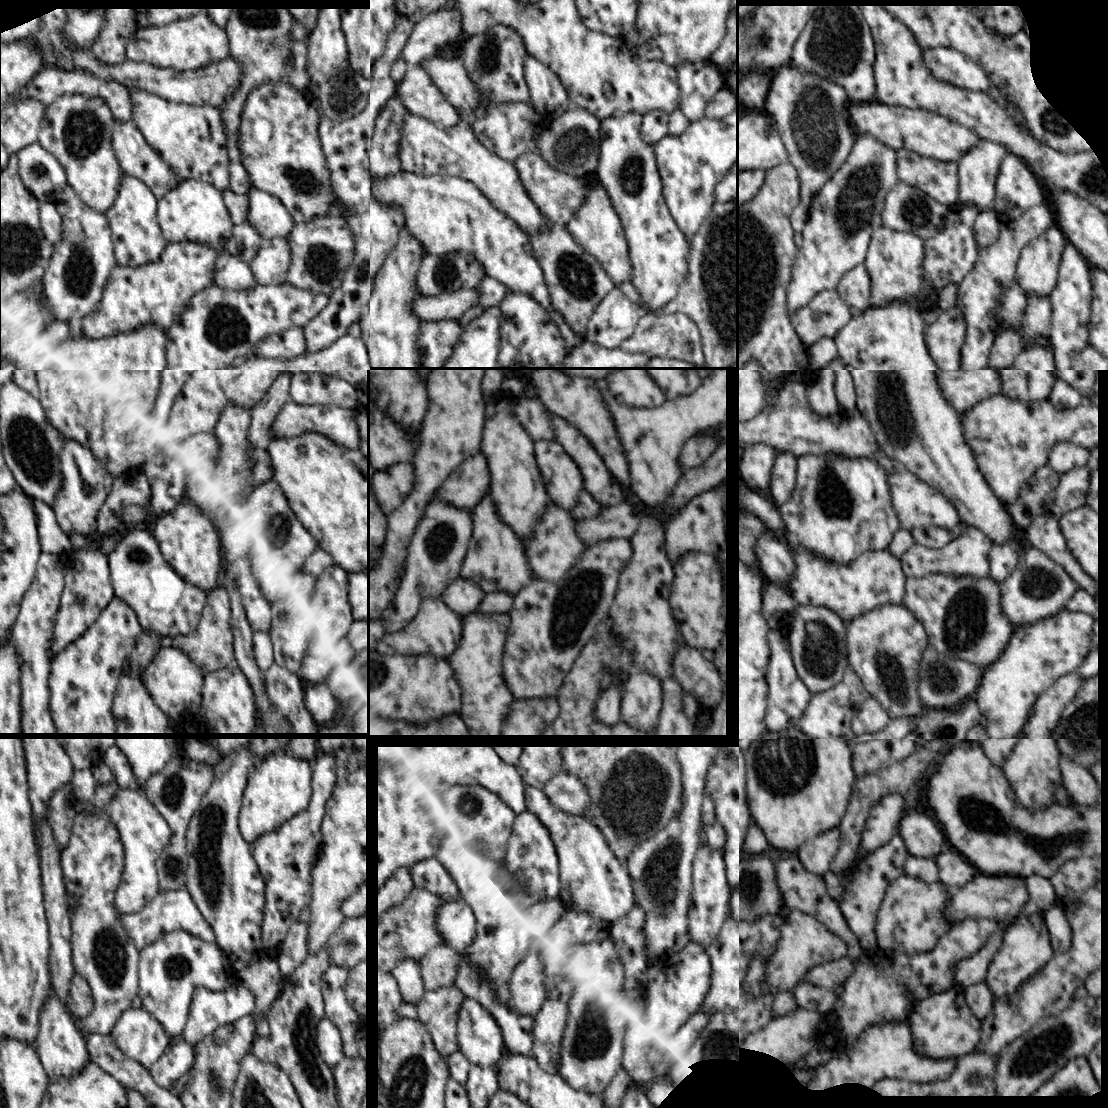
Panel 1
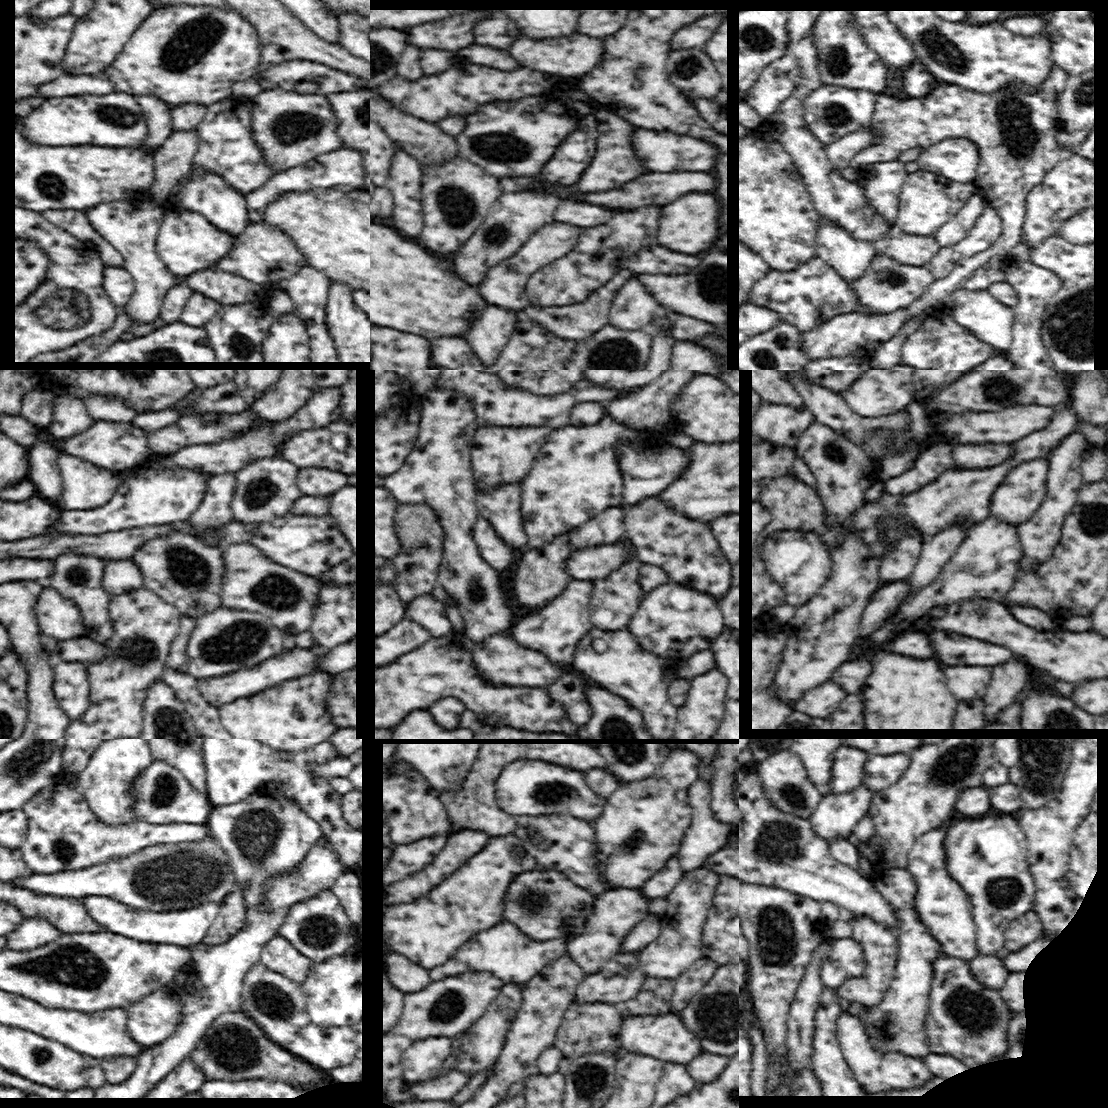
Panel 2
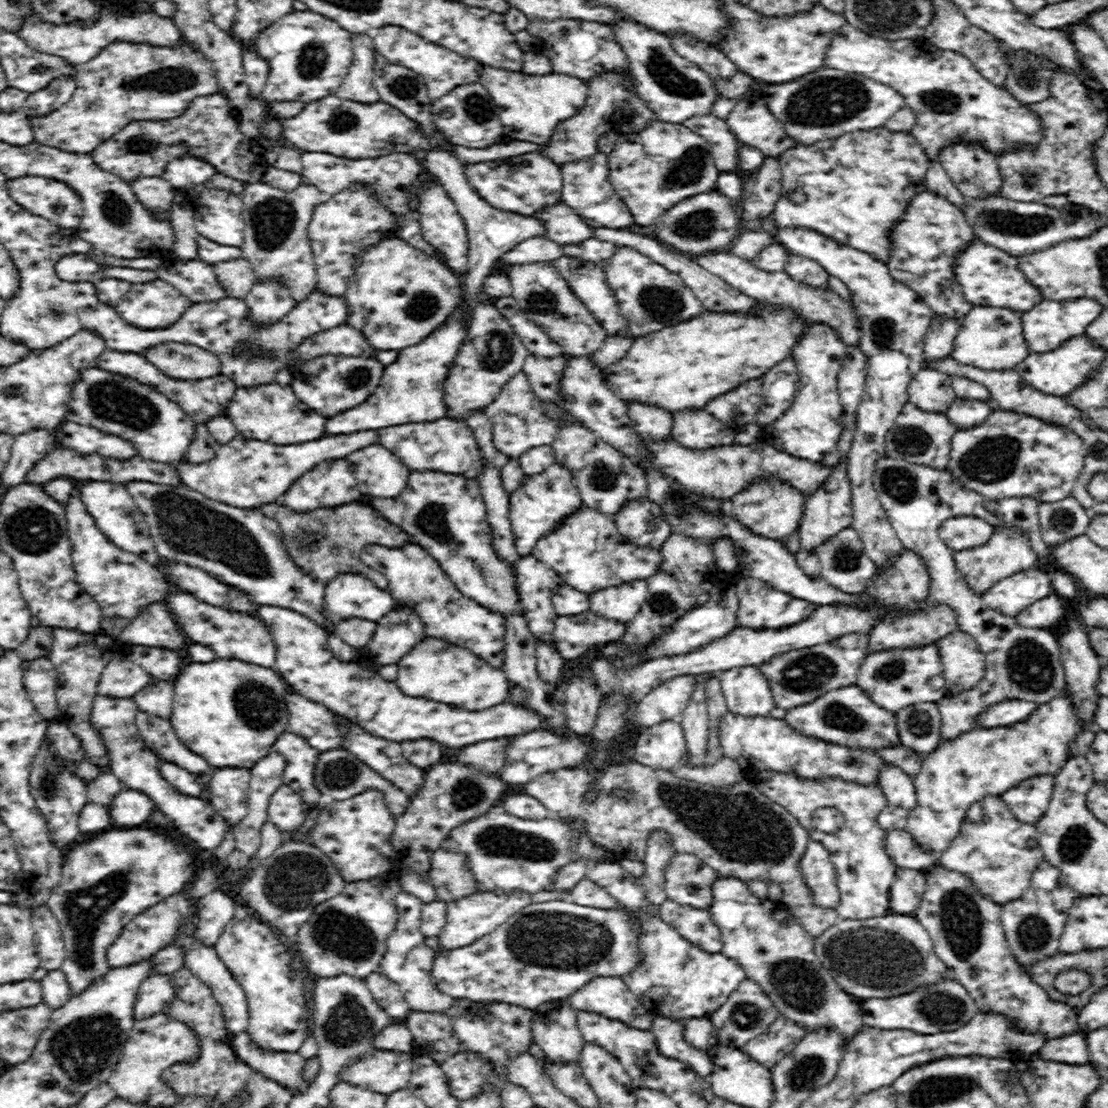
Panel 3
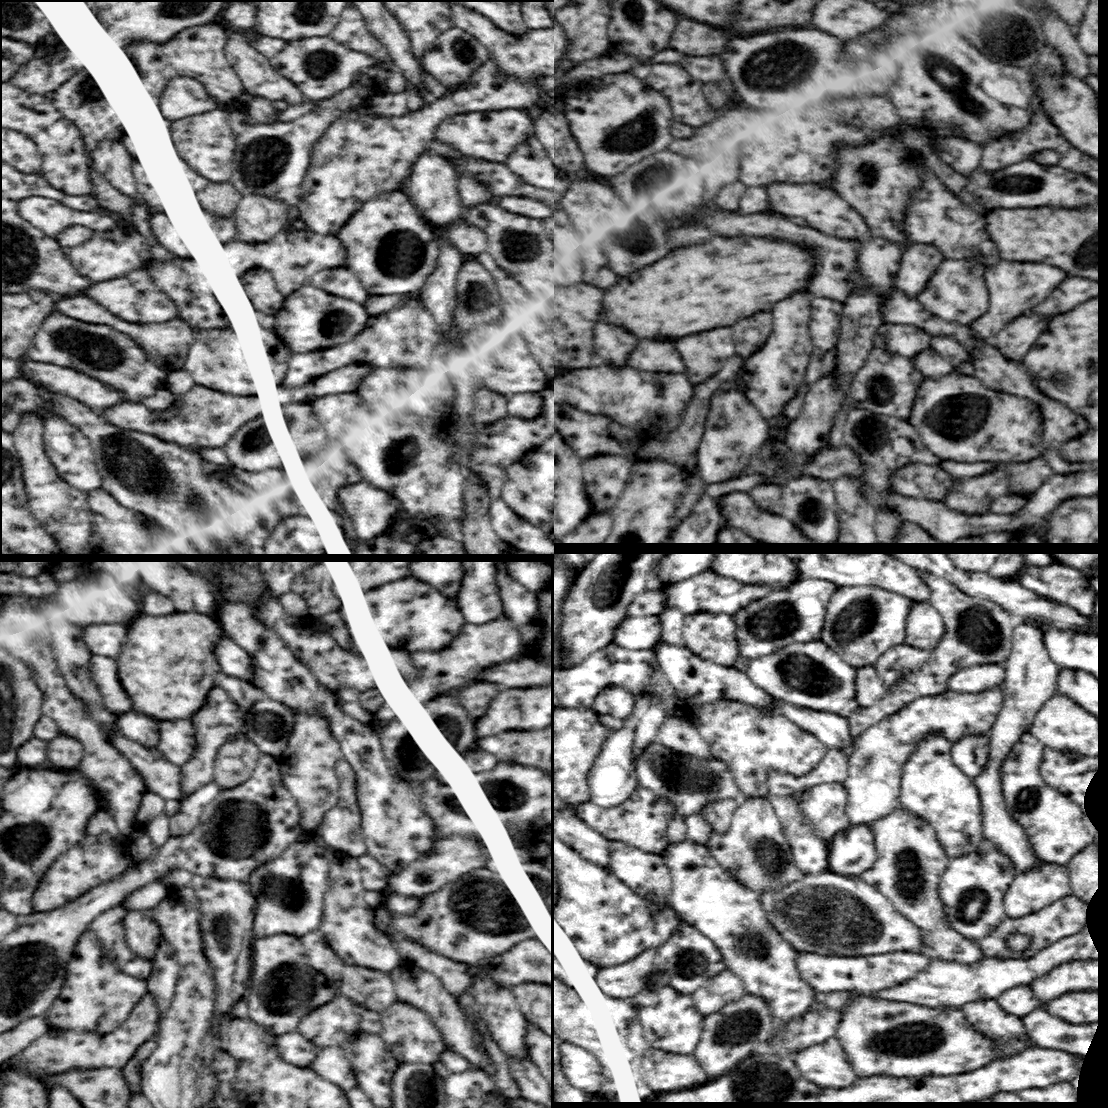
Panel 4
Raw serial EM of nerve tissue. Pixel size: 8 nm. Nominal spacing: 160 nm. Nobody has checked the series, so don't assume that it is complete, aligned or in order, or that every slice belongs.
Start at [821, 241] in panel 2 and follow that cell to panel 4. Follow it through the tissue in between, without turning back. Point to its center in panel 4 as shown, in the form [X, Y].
[258, 219]

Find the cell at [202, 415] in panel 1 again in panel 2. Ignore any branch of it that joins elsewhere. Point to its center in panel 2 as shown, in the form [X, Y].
[356, 340]

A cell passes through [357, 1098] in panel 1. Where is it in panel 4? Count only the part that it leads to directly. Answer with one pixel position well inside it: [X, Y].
[112, 158]

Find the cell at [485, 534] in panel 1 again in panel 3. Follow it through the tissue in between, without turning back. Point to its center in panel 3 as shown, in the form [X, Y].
[535, 510]

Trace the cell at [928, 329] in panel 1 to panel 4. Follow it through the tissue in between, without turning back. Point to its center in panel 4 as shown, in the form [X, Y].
[530, 962]

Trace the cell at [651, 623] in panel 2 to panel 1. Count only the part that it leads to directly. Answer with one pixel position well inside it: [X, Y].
[697, 593]

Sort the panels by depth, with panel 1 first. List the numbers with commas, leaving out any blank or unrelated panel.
1, 3, 4, 2

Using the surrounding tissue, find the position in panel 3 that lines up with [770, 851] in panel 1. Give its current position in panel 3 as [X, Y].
[177, 656]

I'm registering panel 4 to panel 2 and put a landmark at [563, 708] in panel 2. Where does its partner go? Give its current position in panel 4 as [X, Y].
[512, 706]

